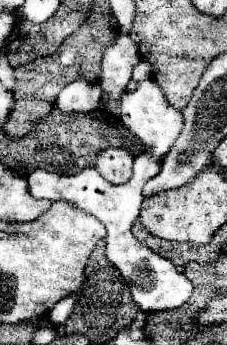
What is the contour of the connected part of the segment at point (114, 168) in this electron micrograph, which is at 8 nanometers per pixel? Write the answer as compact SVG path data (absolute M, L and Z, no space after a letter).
M108 147L108 149L98 153L96 169L100 171L100 175L106 181L120 185L120 183L126 183L132 177L132 159L134 157L126 149Z

